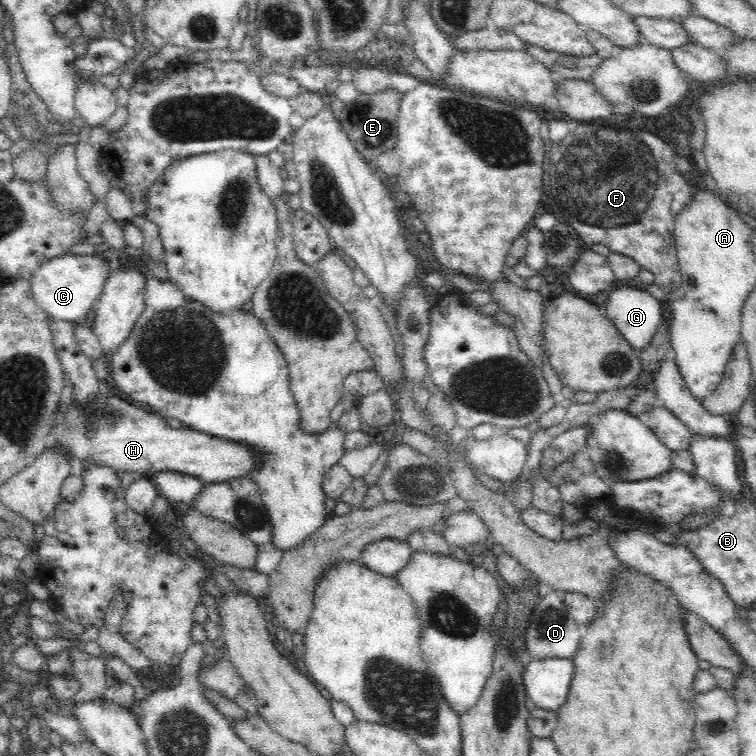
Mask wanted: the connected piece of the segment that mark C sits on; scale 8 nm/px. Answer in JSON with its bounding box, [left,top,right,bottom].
[30,253,110,325]

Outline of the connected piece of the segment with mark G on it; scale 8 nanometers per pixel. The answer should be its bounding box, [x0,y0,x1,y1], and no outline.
[606,283,663,352]

